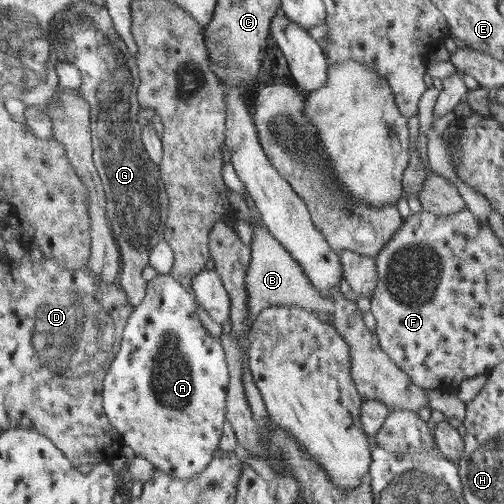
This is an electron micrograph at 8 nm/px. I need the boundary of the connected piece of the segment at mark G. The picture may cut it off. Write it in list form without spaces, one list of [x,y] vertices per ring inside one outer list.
[[[88,14],[82,21],[82,26],[96,32],[96,38],[90,38],[90,42],[98,46],[102,72],[98,76],[86,76],[86,64],[82,64],[84,84],[81,96],[90,102],[90,106],[94,106],[94,138],[91,141],[98,146],[94,150],[94,164],[103,182],[107,218],[122,261],[119,286],[122,286],[128,296],[128,303],[134,308],[146,298],[147,282],[142,279],[142,272],[149,266],[151,248],[164,239],[168,208],[167,190],[159,167],[150,160],[141,139],[141,126],[137,121],[141,106],[137,99],[137,90],[142,78],[139,76],[135,56],[122,39],[120,46],[116,46],[116,42],[112,46],[106,46],[104,38],[108,36],[100,32],[100,26],[92,24],[92,18],[88,18]]]

